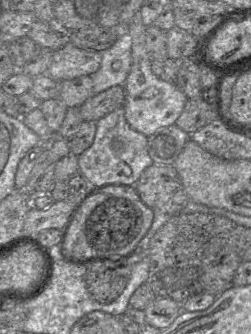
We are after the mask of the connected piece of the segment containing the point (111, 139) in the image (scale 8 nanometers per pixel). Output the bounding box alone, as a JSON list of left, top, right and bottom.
[77,108,152,185]

